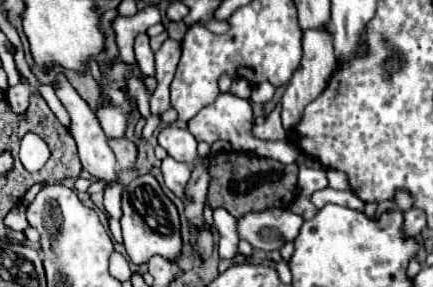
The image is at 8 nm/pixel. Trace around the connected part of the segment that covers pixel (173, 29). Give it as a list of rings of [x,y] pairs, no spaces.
[[[170,22],[166,26],[166,30],[170,38],[174,40],[179,40],[179,42],[183,42],[183,36],[185,36],[185,32],[187,32],[187,24],[185,22]]]

